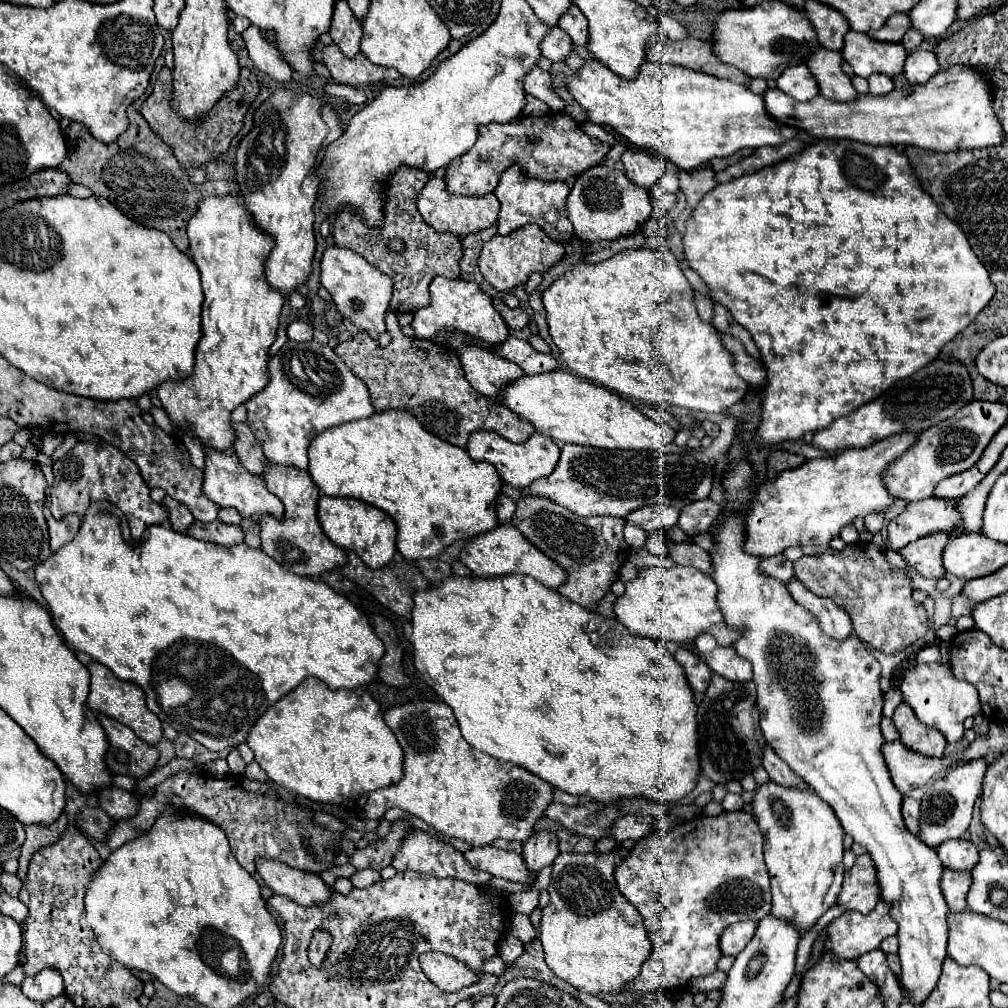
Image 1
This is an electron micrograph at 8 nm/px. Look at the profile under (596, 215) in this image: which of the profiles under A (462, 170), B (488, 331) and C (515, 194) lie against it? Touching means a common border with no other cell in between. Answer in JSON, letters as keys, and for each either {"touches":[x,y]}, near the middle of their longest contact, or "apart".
{"A":{"touches":[588,168]},"B":"apart","C":{"touches":[567,214]}}

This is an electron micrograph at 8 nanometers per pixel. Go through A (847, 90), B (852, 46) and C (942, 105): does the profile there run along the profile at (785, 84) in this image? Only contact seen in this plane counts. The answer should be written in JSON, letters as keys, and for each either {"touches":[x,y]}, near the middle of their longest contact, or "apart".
{"A":{"touches":[813,76]},"B":"apart","C":{"touches":[794,98]}}

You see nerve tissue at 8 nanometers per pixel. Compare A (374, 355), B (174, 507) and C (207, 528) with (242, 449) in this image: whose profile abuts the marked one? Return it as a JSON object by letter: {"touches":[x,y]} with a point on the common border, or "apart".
{"A":"apart","B":"apart","C":"apart"}

